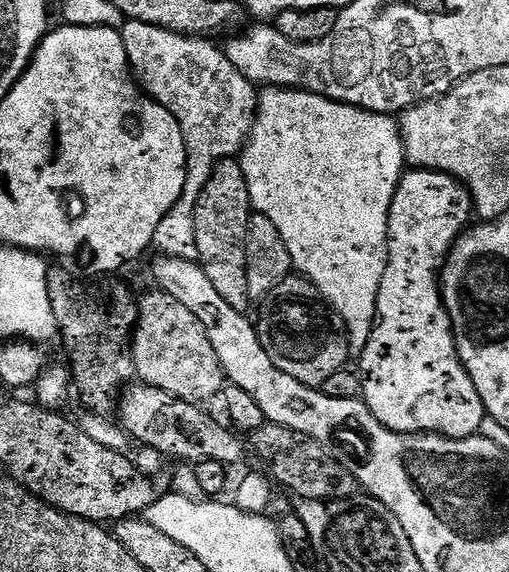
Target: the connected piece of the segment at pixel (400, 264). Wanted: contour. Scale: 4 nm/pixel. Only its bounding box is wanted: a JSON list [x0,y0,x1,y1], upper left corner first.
[360,168,488,440]

